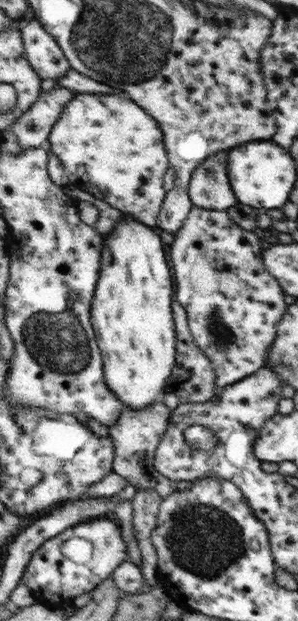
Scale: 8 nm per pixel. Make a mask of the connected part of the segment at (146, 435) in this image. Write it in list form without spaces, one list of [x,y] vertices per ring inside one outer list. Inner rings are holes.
[[[154,403],[152,407],[146,407],[146,409],[142,410],[126,409],[121,417],[121,421],[115,427],[111,428],[110,435],[117,445],[115,471],[127,477],[135,485],[136,489],[151,487],[162,498],[171,493],[178,492],[172,486],[174,485],[174,481],[164,477],[153,467],[154,454],[160,438],[166,431],[171,413],[172,410],[164,403]]]

